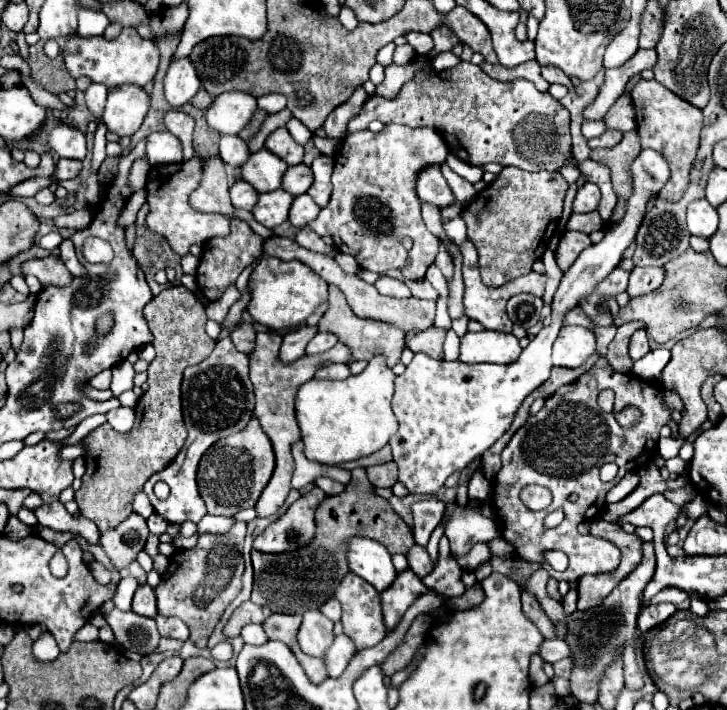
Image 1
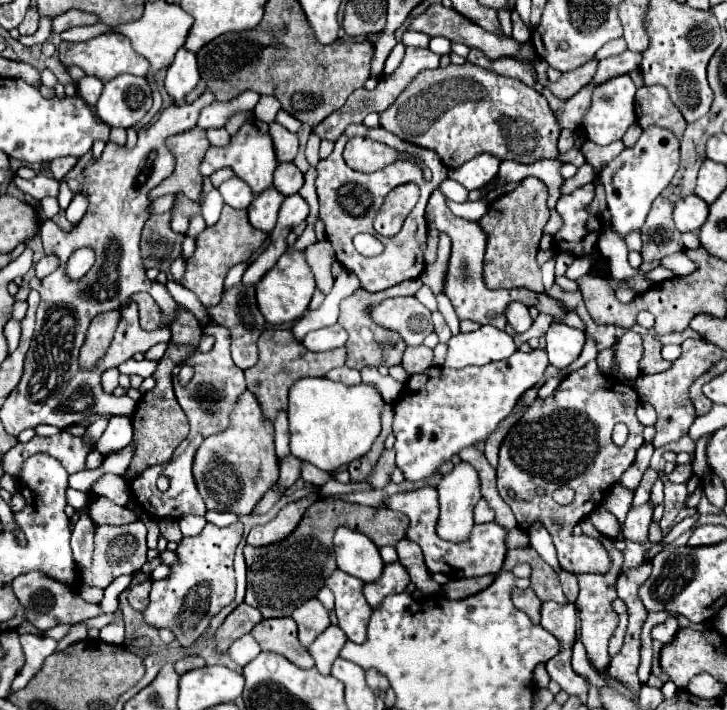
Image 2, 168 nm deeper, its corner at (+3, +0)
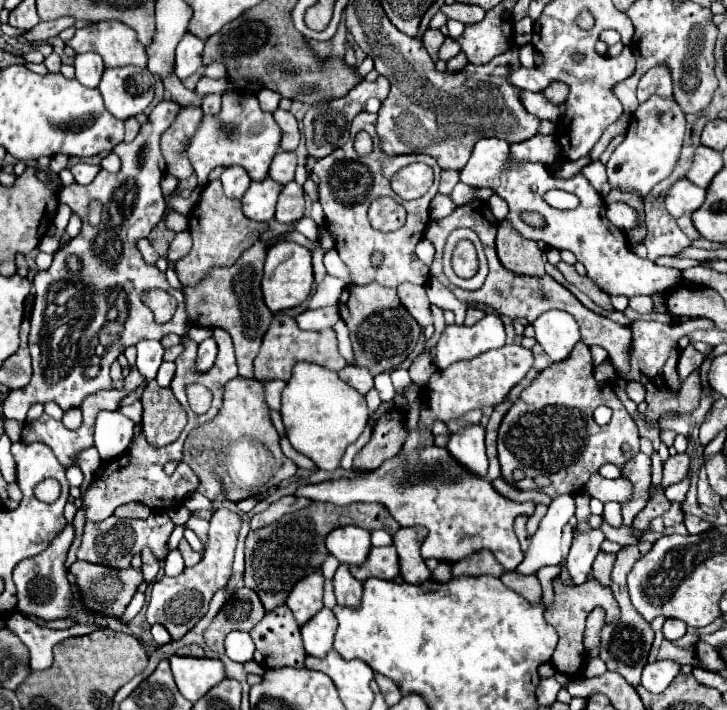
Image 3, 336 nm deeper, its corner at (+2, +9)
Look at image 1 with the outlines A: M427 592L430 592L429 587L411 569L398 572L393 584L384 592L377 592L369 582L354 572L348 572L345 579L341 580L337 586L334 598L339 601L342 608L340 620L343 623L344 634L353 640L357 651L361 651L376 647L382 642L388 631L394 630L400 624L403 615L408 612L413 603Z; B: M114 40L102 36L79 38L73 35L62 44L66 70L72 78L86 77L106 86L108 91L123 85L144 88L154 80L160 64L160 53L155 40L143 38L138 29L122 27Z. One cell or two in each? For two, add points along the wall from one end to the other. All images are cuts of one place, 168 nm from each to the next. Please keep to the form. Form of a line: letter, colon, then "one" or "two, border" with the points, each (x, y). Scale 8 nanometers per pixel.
A: two, border (380, 592), (382, 618), (388, 630)
B: one

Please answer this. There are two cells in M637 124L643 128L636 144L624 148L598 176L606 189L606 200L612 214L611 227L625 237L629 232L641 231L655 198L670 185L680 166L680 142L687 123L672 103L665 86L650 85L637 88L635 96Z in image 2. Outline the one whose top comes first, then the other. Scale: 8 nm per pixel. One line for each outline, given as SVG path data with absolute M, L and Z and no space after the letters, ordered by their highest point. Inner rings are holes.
M650 85L637 88L635 99L638 125L643 129L649 128L650 124L662 125L682 139L687 123L672 103L665 86Z
M650 124L631 148L624 148L598 176L606 189L606 200L612 214L611 227L625 237L629 232L641 231L655 198L670 185L680 166L680 142L674 132L662 125Z

